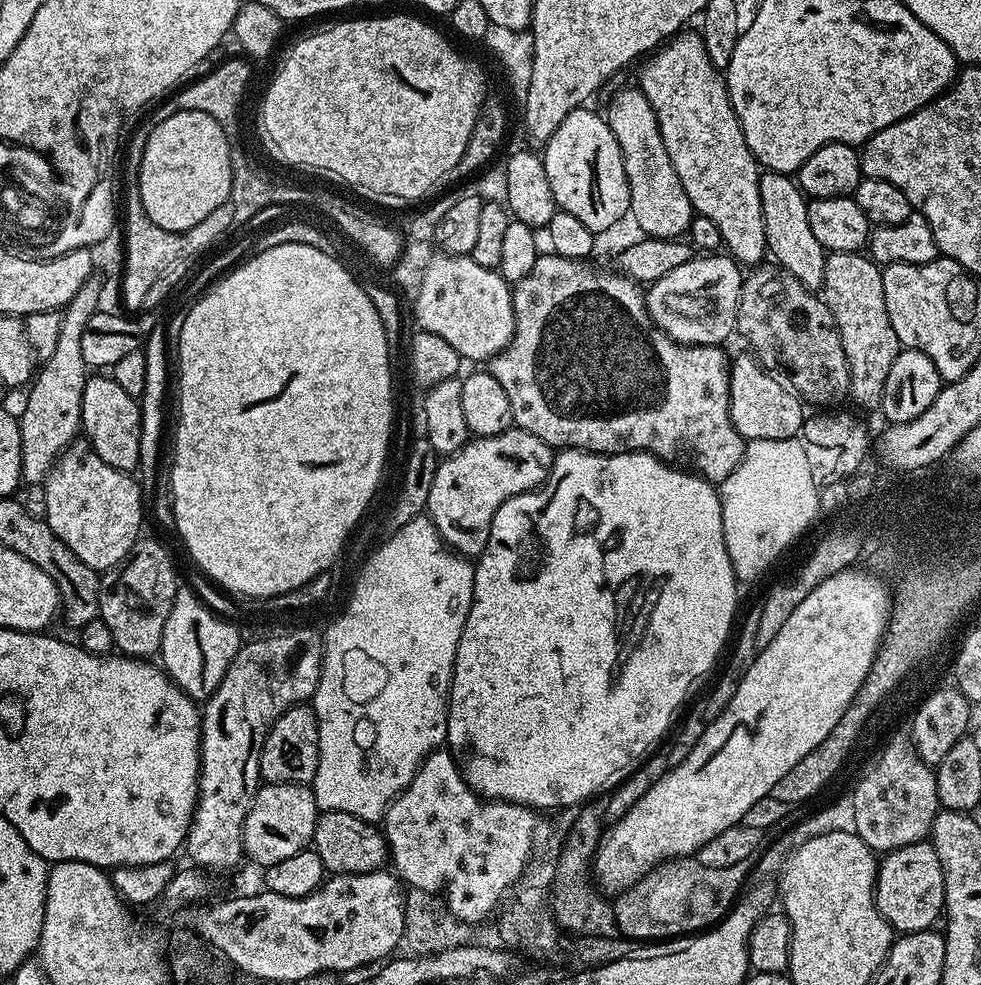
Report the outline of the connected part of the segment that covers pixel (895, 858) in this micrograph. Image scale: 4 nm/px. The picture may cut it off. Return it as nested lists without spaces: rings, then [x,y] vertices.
[[[921,842],[887,853],[876,870],[876,905],[897,933],[927,932],[944,912],[944,871],[935,846]]]

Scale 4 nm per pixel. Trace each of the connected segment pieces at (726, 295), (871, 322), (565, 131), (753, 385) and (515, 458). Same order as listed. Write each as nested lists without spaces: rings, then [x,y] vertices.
[[[700,254],[682,266],[675,267],[662,278],[650,284],[646,292],[648,313],[656,325],[679,344],[715,344],[723,345],[728,335],[736,332],[736,315],[740,301],[740,288],[744,285],[745,273],[727,254]]]
[[[863,251],[825,255],[822,299],[832,311],[832,321],[842,338],[842,350],[846,350],[850,374],[848,390],[851,399],[872,409],[879,405],[886,374],[890,374],[890,366],[894,366],[894,358],[898,358],[902,350],[898,334],[894,334],[894,326],[890,326],[890,314],[886,314],[883,277],[881,265],[875,264]]]
[[[581,106],[574,109],[567,118],[562,122],[562,126],[558,126],[558,130],[554,130],[554,134],[548,139],[548,143],[543,145],[542,155],[544,158],[544,165],[546,166],[546,178],[550,178],[550,190],[554,190],[554,198],[556,199],[556,207],[559,211],[569,212],[574,214],[574,218],[578,218],[584,225],[589,228],[590,231],[603,234],[607,228],[612,228],[620,219],[627,217],[630,212],[630,190],[628,189],[628,183],[626,182],[626,170],[624,169],[624,163],[622,162],[622,150],[618,146],[618,142],[614,138],[614,134],[610,130],[607,119],[603,115],[600,116],[596,112],[591,112],[591,107]]]
[[[755,355],[740,356],[731,361],[728,369],[730,390],[730,422],[734,430],[750,440],[790,440],[801,435],[806,419],[806,408],[799,396],[783,383],[775,380],[773,373],[760,363]]]
[[[515,426],[507,428],[502,434],[469,439],[458,451],[441,459],[434,482],[430,485],[426,515],[434,522],[438,534],[451,551],[465,558],[479,558],[490,538],[490,526],[496,511],[510,498],[540,487],[550,474],[553,459],[554,449],[542,442],[542,438],[534,438],[534,434]]]

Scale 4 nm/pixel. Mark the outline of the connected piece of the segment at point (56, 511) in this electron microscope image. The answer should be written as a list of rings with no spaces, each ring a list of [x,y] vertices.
[[[77,438],[58,457],[48,479],[42,485],[42,516],[48,521],[50,530],[54,530],[59,540],[66,542],[66,546],[70,546],[70,550],[74,550],[74,554],[78,554],[78,558],[86,562],[86,566],[95,568],[97,573],[103,574],[115,564],[122,563],[128,557],[129,550],[141,539],[140,523],[144,520],[144,500],[140,497],[139,487],[141,488],[141,485],[135,475],[120,472],[114,466],[102,462],[102,458],[98,458],[98,454],[89,446],[87,439]]]

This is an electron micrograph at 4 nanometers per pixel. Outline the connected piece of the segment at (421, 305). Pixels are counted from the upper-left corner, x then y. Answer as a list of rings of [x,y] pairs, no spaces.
[[[433,255],[425,266],[414,301],[416,320],[420,323],[417,325],[450,342],[465,361],[491,361],[512,341],[516,329],[512,288],[497,269],[478,266],[471,255]]]

